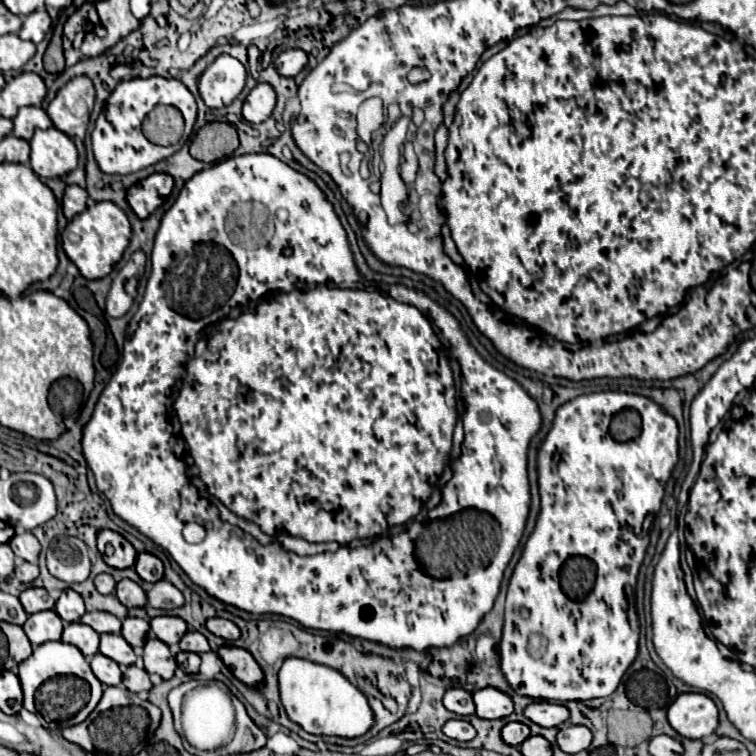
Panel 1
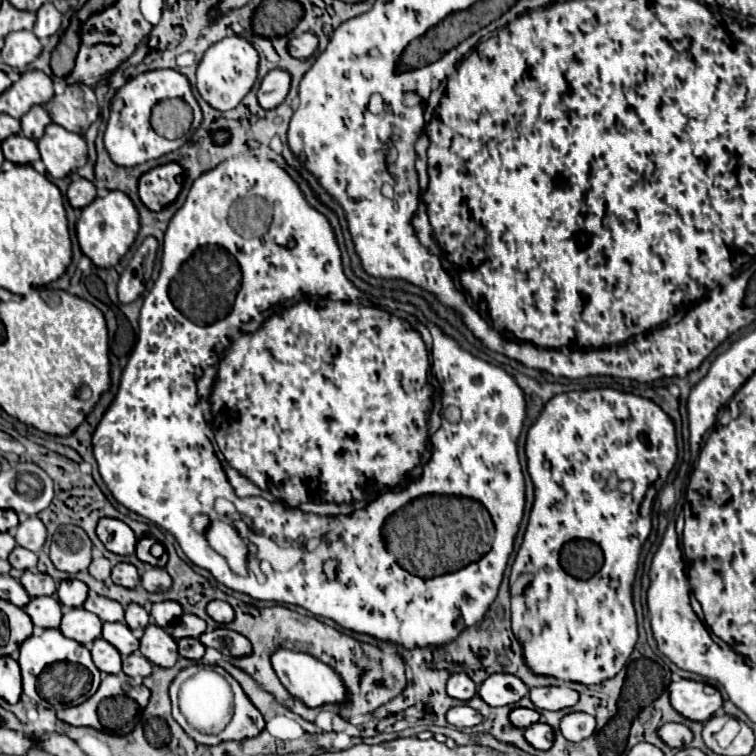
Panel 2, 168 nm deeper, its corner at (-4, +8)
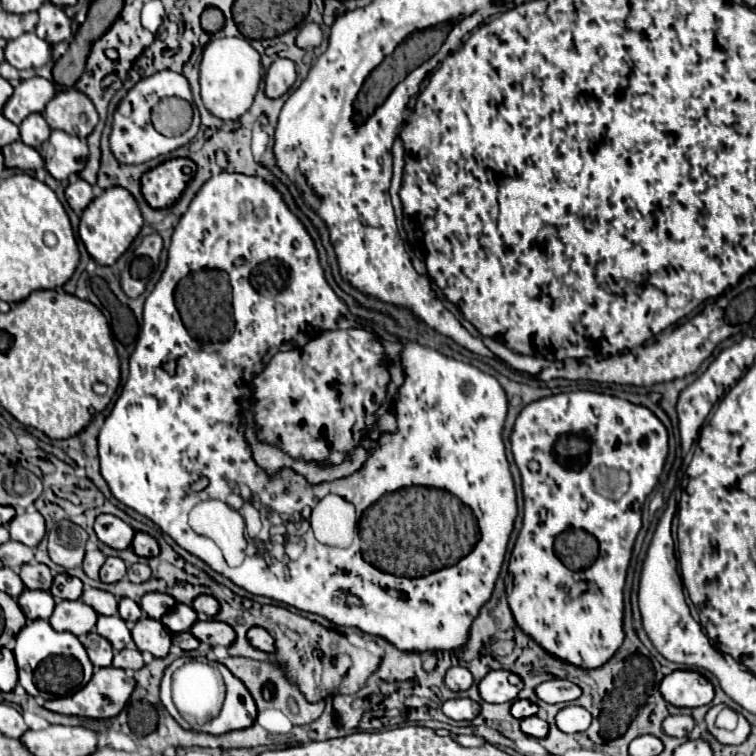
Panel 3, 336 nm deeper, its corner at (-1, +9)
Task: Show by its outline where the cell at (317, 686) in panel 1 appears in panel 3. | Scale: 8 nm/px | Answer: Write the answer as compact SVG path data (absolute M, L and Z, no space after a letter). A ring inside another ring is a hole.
M253 626L253 628L249 628L249 632L247 632L247 640L249 640L255 648L259 648L259 650L275 652L271 634L269 634L265 628L261 628L261 626Z

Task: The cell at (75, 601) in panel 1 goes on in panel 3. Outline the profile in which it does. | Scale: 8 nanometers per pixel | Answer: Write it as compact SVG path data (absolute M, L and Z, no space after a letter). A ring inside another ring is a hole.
M57 574L53 580L53 586L51 586L51 594L57 602L59 600L79 600L81 590L83 590L81 580L73 578L69 574Z

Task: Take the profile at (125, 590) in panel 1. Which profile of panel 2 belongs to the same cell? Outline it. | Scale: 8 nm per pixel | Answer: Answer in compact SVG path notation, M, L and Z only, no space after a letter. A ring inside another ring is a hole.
M118 563L114 569L112 569L112 581L120 587L126 587L126 589L134 589L140 585L140 575L136 571L136 567L132 563Z

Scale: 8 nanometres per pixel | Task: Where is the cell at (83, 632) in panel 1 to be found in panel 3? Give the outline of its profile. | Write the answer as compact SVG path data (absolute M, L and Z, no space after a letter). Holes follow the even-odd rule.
M61 600L57 602L49 624L57 632L71 632L75 636L89 634L97 622L97 612L83 600Z

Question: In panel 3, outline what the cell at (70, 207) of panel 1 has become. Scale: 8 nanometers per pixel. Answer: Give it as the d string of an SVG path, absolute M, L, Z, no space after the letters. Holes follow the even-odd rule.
M81 178L73 180L73 182L67 186L67 190L65 190L65 198L67 198L69 206L71 206L77 214L81 214L81 212L91 204L91 200L93 200L91 184L87 184L87 182L81 180Z

